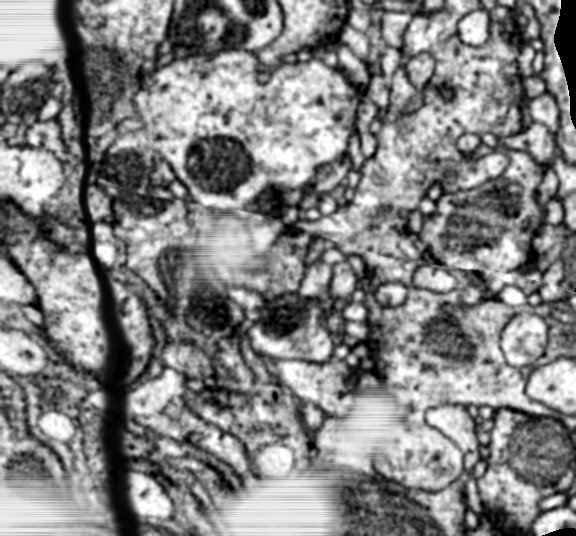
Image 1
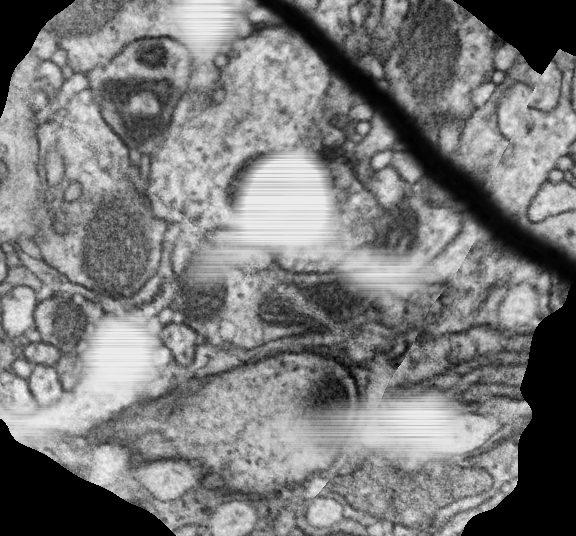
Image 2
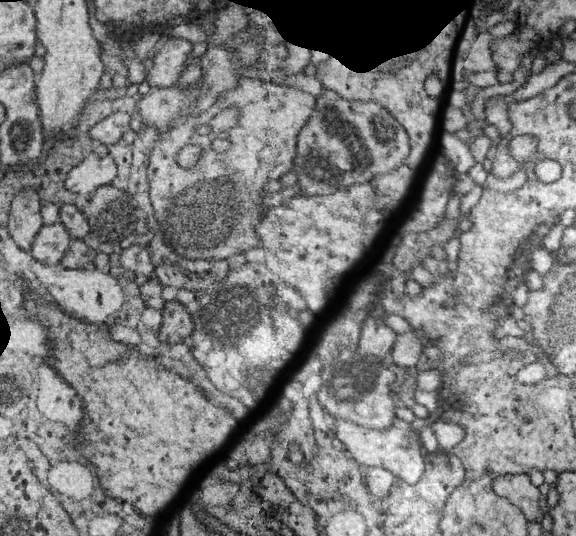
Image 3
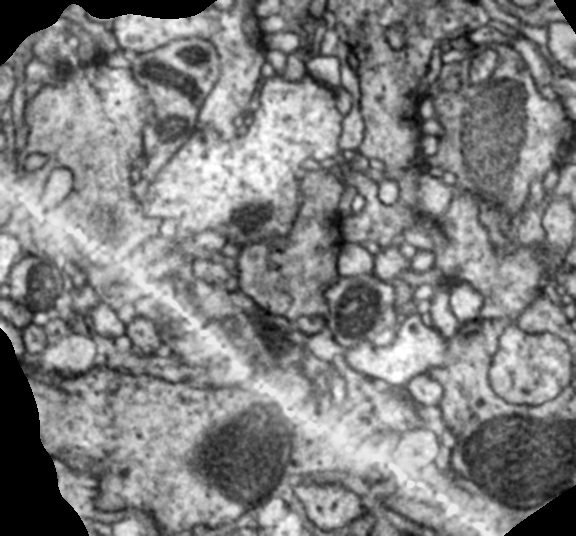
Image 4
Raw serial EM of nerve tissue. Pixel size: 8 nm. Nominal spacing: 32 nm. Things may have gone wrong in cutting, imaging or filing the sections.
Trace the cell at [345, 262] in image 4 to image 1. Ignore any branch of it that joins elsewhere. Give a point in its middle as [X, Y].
[318, 276]

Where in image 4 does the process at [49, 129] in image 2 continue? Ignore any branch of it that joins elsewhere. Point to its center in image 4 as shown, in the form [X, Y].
[91, 123]

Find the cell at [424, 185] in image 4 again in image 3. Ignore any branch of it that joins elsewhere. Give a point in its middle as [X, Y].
[510, 329]

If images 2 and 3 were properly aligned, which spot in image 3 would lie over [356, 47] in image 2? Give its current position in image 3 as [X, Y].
[545, 238]

